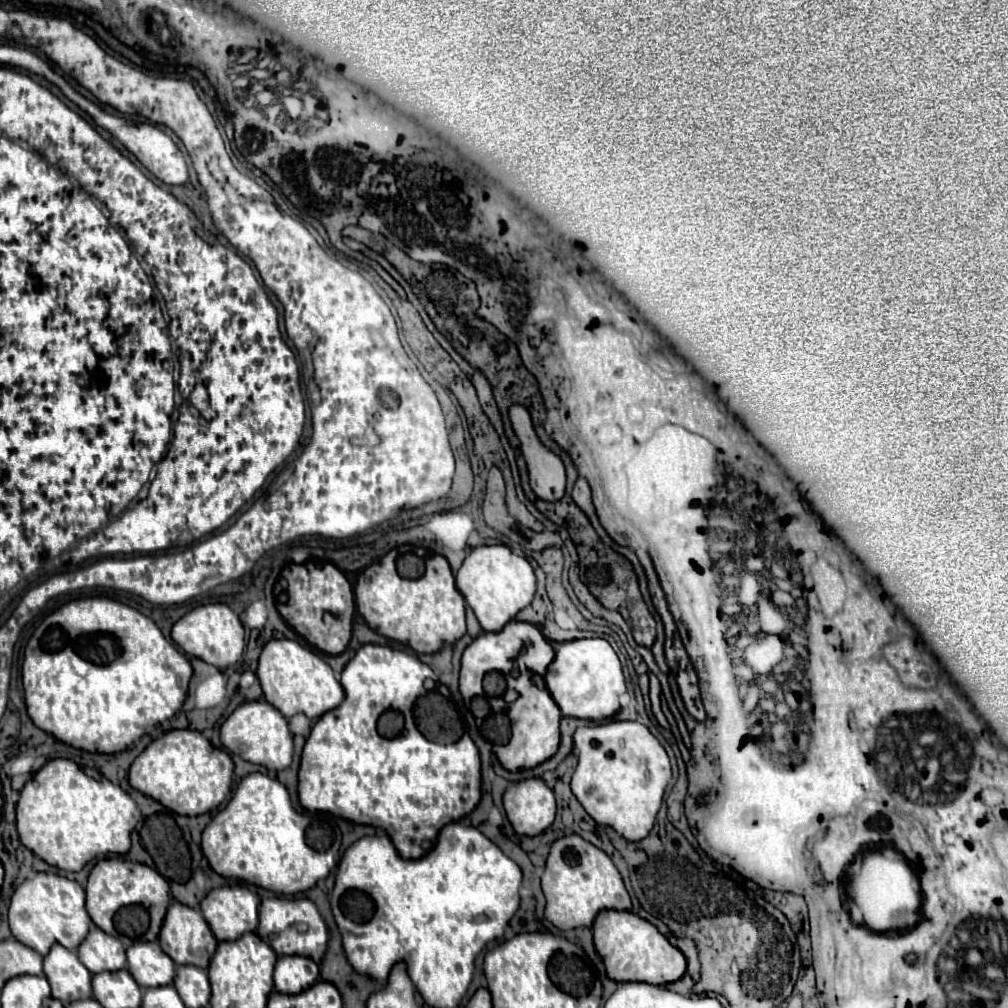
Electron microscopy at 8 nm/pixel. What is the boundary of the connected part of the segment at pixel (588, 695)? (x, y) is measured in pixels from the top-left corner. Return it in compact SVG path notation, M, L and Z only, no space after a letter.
M604 638L556 644L556 658L546 672L546 686L564 716L584 720L612 718L620 710L620 696L626 692L620 660Z

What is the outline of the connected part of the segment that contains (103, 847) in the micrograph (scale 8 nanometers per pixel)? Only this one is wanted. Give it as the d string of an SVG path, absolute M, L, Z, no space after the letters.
M66 758L46 762L22 788L16 806L20 842L50 866L80 872L100 854L126 854L130 834L140 820L136 802L100 772L80 768Z

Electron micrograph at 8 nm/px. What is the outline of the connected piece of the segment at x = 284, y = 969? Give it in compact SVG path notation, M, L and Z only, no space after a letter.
M278 958L274 970L274 986L282 994L298 994L318 980L318 964L310 958Z

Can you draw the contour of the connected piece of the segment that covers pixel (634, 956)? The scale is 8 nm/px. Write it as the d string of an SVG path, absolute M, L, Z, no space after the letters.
M602 910L592 926L594 946L604 960L608 978L616 982L648 982L648 984L670 984L684 976L686 958L684 954L668 942L664 934L658 932L648 920L620 910Z

